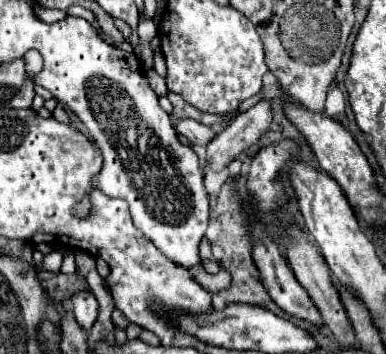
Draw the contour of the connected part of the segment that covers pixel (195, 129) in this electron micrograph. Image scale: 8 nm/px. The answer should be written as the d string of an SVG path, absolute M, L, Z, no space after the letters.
M171 116L171 122L173 122L175 132L179 136L185 136L193 144L207 144L215 136L215 132L209 126L197 120L191 120L191 118L173 118Z

